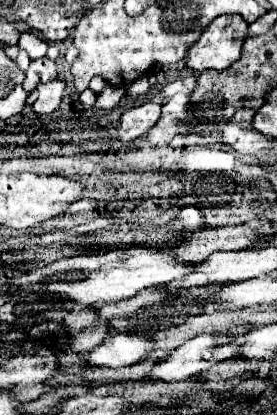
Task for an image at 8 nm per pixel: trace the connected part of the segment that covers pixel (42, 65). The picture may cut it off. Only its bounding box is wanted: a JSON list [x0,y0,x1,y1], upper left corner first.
[23,57,57,93]

